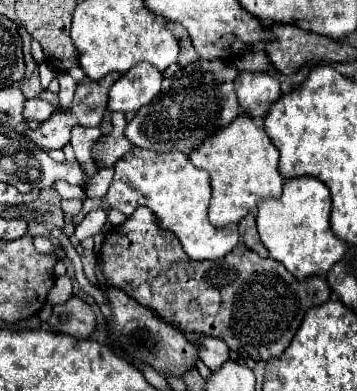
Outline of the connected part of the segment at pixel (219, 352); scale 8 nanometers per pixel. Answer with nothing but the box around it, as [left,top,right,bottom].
[197,337,229,371]

